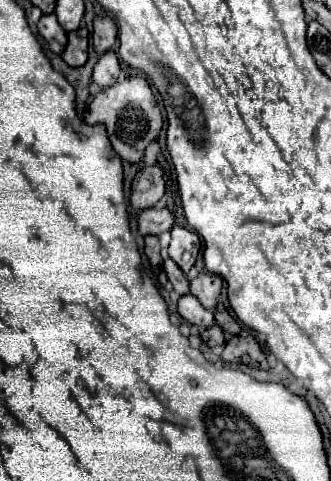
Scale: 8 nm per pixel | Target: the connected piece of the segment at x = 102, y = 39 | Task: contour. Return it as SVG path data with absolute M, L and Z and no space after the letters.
M97 16L93 20L93 46L97 54L111 50L117 42L117 24L111 16Z

